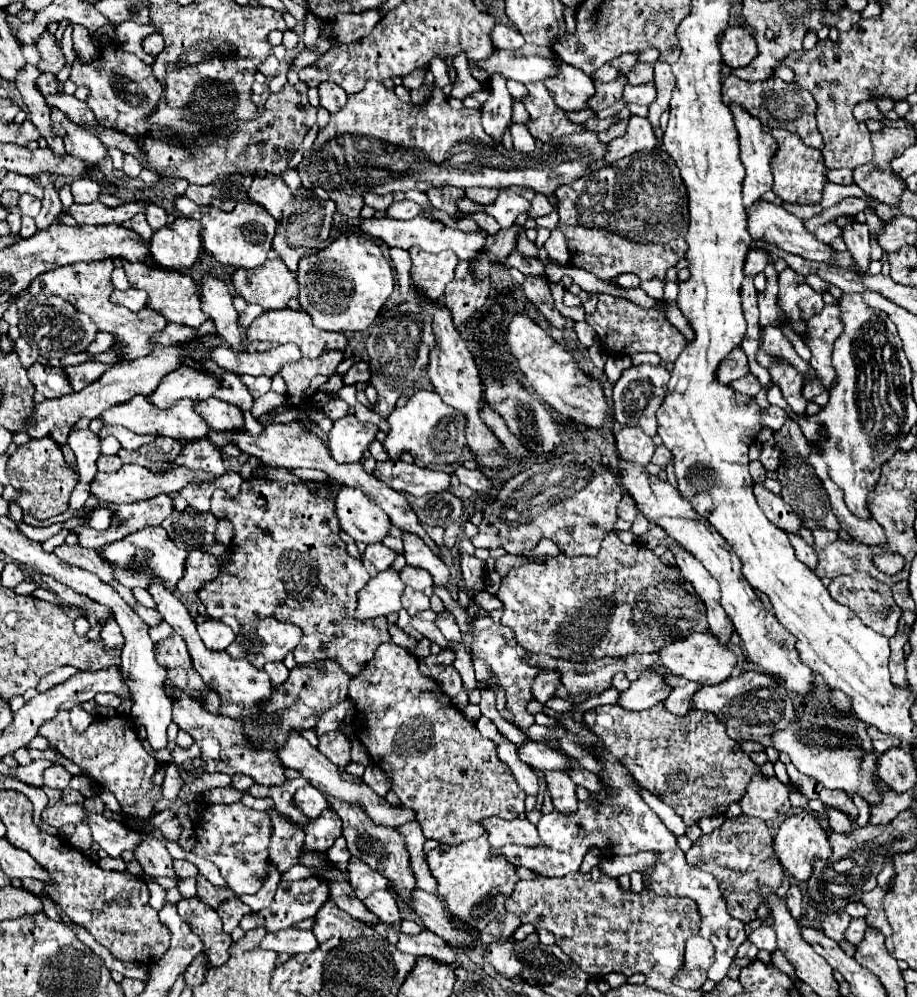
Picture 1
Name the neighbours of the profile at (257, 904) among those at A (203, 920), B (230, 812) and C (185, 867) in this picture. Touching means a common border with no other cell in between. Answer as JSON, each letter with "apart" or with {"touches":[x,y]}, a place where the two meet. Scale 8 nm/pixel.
{"A":"apart","B":{"touches":[262,883]},"C":"apart"}

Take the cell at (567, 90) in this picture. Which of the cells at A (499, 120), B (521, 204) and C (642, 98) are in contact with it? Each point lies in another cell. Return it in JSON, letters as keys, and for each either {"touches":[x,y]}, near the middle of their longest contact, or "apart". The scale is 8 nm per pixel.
{"A":"apart","B":"apart","C":"apart"}

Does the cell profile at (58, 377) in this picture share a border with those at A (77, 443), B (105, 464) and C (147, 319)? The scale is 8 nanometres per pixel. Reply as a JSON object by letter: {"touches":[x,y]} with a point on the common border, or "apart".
{"A":"apart","B":"apart","C":"apart"}

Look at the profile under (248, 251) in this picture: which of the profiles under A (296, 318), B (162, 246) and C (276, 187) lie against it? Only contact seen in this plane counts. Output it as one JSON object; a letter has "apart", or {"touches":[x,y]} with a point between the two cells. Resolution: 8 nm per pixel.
{"A":"apart","B":{"touches":[199,236]},"C":{"touches":[265,209]}}

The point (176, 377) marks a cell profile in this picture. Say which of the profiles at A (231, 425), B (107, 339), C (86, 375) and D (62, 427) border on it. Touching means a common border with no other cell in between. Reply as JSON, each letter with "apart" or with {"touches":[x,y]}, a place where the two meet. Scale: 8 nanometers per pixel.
{"A":{"touches":[207,398]},"B":"apart","C":"apart","D":{"touches":[163,378]}}

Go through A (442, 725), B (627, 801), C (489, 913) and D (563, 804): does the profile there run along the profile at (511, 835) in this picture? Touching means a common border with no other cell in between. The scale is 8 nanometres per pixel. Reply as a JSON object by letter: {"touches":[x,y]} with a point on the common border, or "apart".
{"A":{"touches":[495,816]},"B":{"touches":[525,846]},"C":{"touches":[487,840]},"D":"apart"}

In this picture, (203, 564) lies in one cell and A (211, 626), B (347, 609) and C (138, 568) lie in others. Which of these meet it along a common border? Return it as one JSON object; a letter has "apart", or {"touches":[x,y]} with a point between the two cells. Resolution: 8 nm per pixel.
{"A":"apart","B":{"touches":[212,579]},"C":{"touches":[183,572]}}

